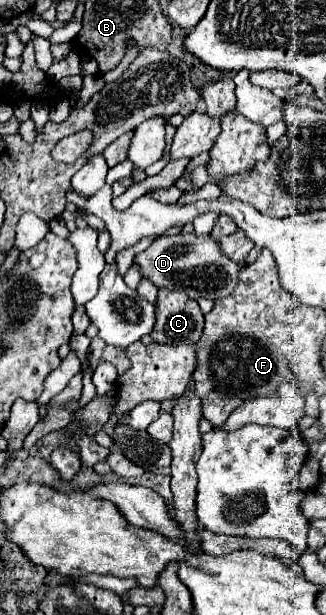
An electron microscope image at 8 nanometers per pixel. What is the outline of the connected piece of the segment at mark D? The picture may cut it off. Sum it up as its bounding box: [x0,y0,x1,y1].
[134,234,242,298]

